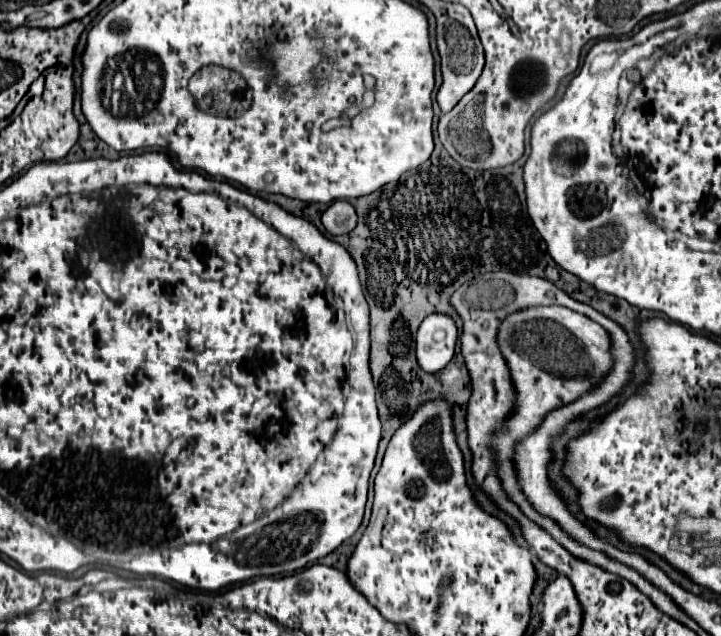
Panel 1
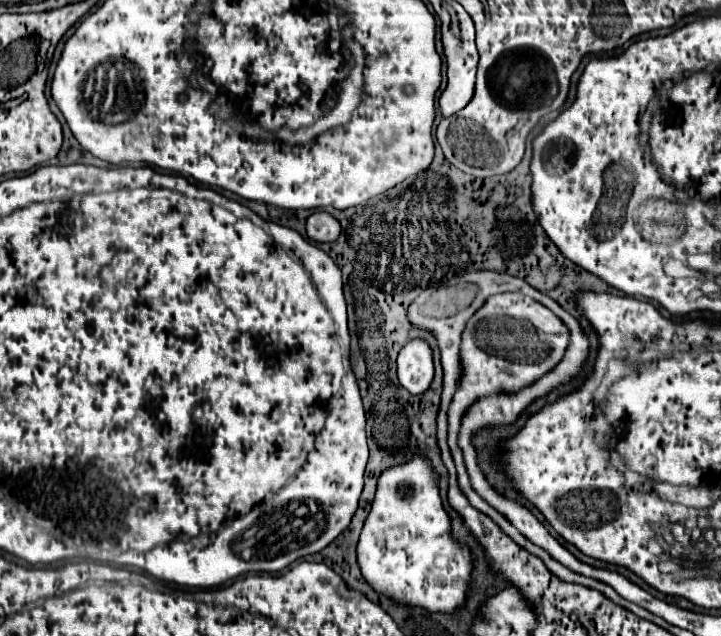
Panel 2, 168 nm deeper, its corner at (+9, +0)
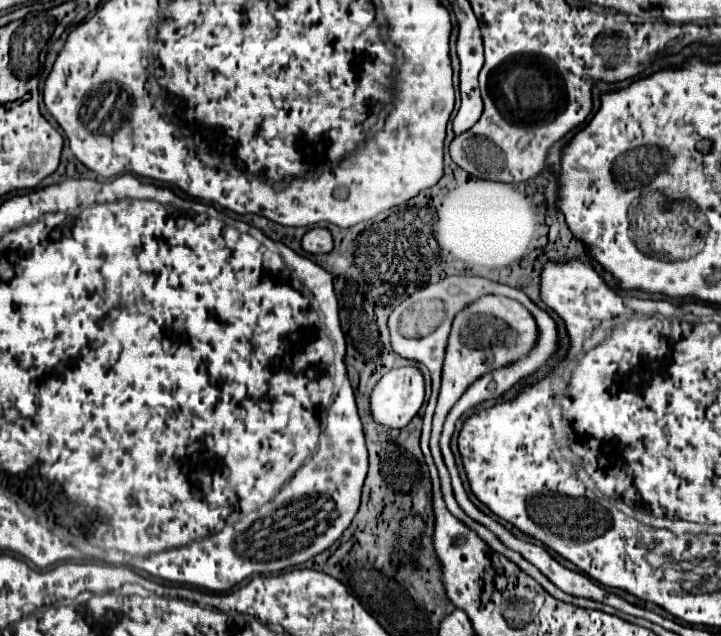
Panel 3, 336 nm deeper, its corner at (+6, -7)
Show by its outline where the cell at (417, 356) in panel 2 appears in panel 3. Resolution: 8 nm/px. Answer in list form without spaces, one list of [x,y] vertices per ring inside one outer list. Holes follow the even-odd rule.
[[[404,366],[386,372],[374,386],[374,390],[368,396],[368,412],[372,420],[388,430],[400,430],[406,428],[408,422],[416,416],[424,402],[424,378],[418,368]]]

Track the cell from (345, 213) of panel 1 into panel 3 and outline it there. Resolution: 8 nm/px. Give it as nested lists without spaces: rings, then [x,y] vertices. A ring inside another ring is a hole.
[[[312,228],[302,236],[302,250],[310,254],[326,254],[332,250],[332,236],[326,228]]]

